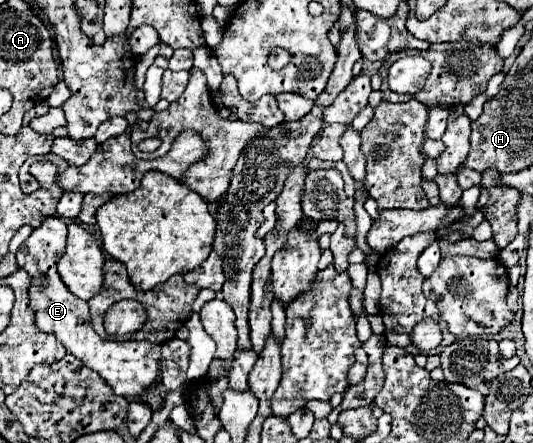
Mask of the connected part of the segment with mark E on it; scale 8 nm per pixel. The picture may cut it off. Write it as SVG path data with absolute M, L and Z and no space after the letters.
M52 217L44 221L32 235L20 245L16 253L18 267L26 269L32 275L30 287L30 305L36 311L36 325L44 333L54 333L58 341L66 347L68 353L78 357L84 365L98 371L100 377L114 389L114 393L122 397L136 397L144 389L150 389L158 377L160 363L160 347L150 341L110 341L98 337L98 333L90 325L88 303L74 297L58 277L56 265L66 245L66 223L60 217Z

